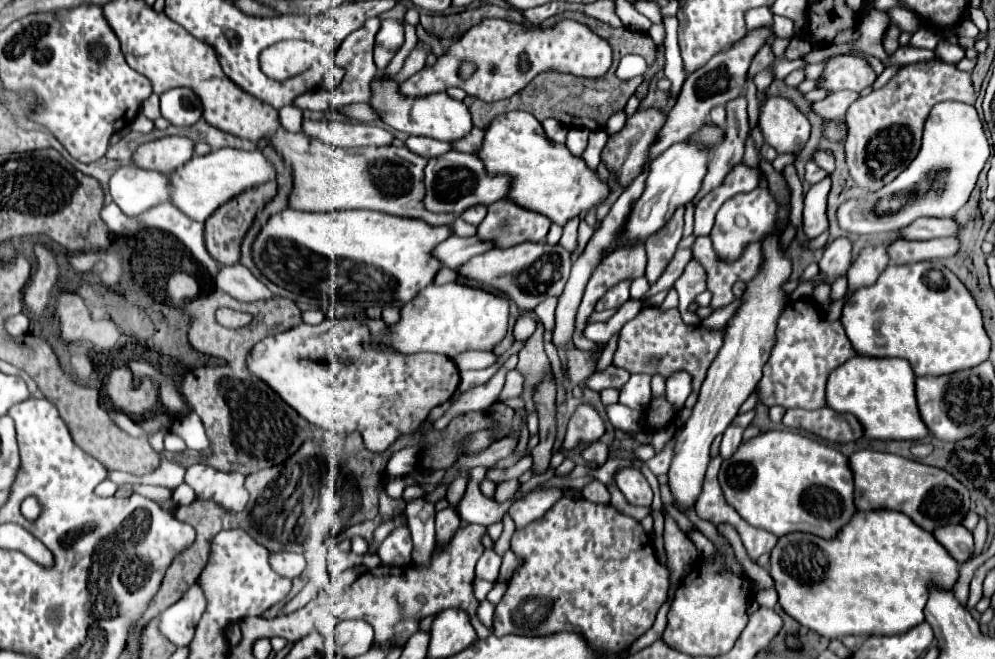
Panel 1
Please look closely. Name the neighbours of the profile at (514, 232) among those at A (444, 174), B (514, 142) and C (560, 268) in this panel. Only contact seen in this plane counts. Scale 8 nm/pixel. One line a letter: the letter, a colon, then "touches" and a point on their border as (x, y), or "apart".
A: touches (497, 200)
B: touches (530, 209)
C: touches (519, 242)

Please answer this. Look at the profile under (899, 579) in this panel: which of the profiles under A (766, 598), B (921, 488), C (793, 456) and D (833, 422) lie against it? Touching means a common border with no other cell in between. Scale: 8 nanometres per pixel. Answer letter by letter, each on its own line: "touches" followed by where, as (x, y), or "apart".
A: touches (777, 593)
B: touches (899, 512)
C: touches (820, 536)
D: apart

